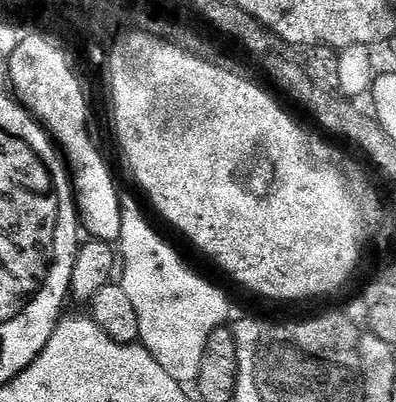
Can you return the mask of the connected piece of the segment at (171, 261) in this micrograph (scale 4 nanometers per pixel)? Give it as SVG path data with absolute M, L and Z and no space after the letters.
M129 197L122 201L120 286L124 293L128 293L132 309L136 309L141 346L146 348L168 377L181 385L194 385L205 345L213 331L227 322L225 319L230 315L230 303L220 288L201 279L150 228L137 201Z

